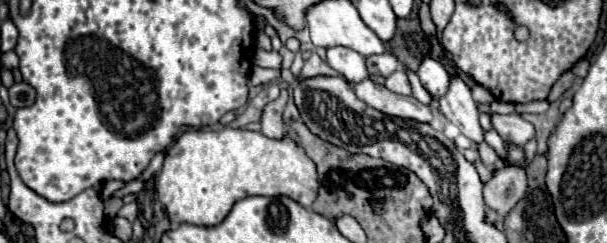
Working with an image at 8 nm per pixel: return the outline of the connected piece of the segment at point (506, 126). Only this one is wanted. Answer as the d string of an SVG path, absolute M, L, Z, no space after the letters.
M493 114L493 128L499 132L499 136L515 146L523 146L531 138L535 138L535 128L531 122L527 122L521 114Z

